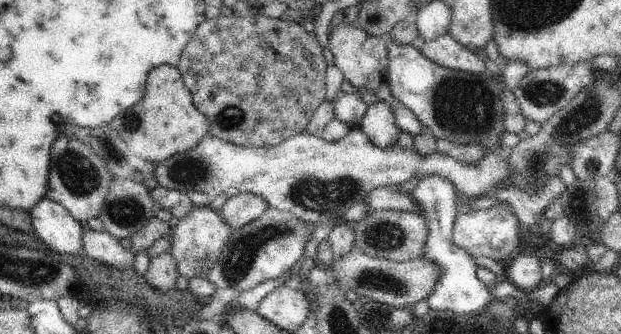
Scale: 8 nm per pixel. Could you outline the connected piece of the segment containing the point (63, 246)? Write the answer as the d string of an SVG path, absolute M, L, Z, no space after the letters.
M45 195L28 211L28 214L35 235L50 249L71 256L84 253L81 223L71 217L63 205Z

